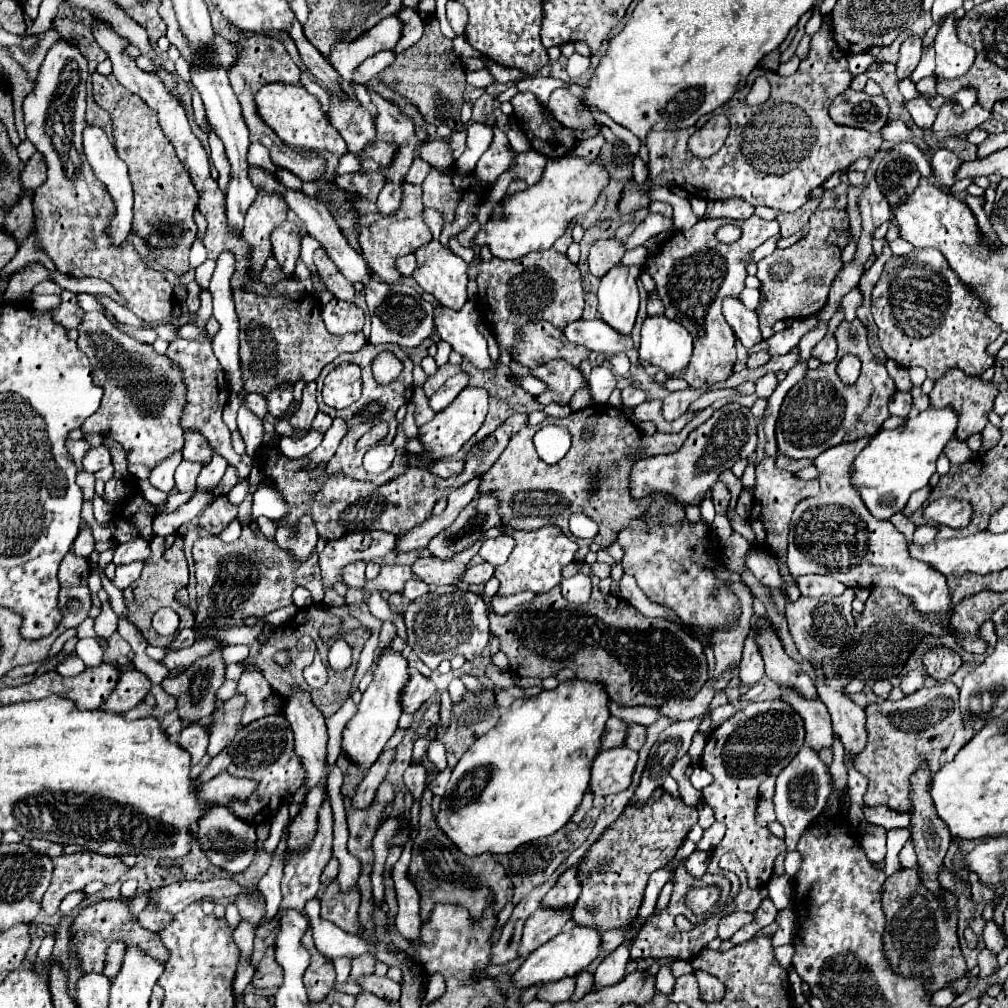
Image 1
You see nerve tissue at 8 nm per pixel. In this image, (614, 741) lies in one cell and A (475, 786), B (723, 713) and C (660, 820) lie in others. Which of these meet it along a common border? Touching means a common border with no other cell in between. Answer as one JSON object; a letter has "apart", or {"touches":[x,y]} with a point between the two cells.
{"A":{"touches":[604,733]},"B":"apart","C":"apart"}

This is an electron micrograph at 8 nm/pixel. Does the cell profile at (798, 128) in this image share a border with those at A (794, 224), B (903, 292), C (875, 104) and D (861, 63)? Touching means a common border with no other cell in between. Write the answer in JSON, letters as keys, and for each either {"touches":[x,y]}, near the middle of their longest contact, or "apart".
{"A":{"touches":[794,209]},"B":"apart","C":{"touches":[845,124]},"D":{"touches":[848,67]}}

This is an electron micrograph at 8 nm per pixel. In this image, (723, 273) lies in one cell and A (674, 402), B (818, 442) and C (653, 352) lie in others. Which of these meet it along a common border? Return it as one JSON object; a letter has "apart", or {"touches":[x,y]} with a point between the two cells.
{"A":{"touches":[697,388]},"B":"apart","C":{"touches":[690,334]}}

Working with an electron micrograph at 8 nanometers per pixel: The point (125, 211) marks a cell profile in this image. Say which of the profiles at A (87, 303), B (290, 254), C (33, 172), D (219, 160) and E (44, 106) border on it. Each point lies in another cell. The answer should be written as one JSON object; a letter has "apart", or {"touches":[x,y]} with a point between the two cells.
{"A":"apart","B":"apart","C":"apart","D":"apart","E":{"touches":[106,188]}}

